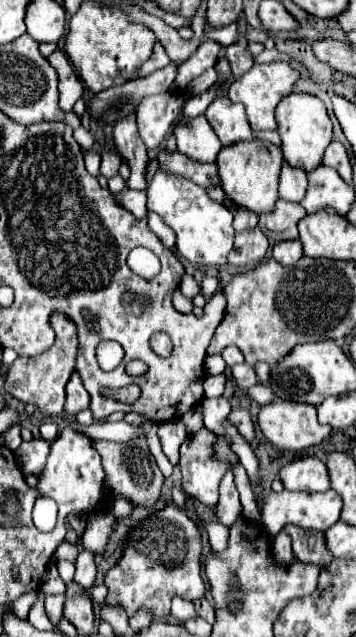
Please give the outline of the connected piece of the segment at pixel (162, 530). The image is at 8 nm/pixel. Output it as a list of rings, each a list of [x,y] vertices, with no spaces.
[[[165,507],[129,535],[121,561],[105,575],[105,585],[109,589],[105,605],[121,605],[129,617],[139,609],[149,611],[155,619],[169,617],[175,595],[187,601],[197,601],[205,595],[201,553],[201,527],[187,517],[183,509]]]

